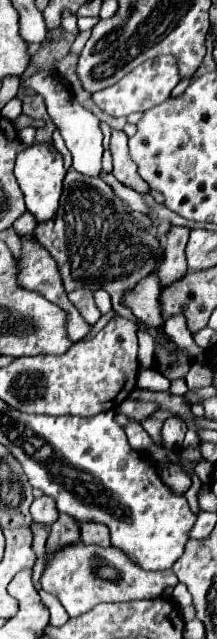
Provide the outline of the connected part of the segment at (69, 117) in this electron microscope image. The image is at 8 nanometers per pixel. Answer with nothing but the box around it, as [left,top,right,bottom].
[28,71,104,177]

